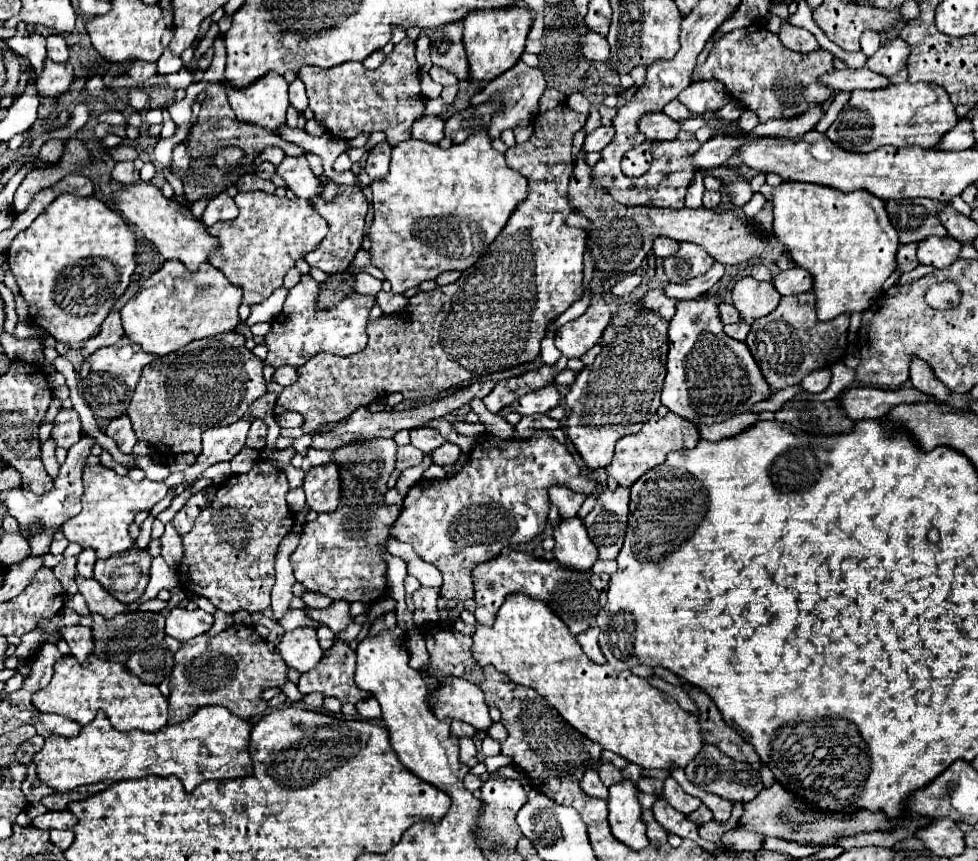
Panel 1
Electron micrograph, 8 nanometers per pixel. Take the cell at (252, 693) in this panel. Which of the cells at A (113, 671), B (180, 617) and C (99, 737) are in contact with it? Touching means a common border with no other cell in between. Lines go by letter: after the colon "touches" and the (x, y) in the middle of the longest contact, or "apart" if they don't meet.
A: touches (167, 710)
B: touches (192, 637)
C: touches (213, 705)

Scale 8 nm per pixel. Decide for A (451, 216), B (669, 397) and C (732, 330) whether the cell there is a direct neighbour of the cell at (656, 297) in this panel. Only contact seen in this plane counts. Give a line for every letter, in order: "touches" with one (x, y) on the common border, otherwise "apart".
A: apart
B: touches (675, 310)
C: apart

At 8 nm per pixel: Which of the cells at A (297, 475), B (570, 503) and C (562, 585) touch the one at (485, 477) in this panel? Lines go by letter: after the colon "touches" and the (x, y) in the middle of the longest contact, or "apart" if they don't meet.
A: apart
B: touches (566, 487)
C: touches (481, 563)

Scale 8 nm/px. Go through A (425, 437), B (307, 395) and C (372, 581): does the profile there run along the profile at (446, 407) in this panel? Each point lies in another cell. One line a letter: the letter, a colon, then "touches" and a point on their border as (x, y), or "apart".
A: touches (417, 427)
B: touches (351, 413)
C: touches (363, 439)

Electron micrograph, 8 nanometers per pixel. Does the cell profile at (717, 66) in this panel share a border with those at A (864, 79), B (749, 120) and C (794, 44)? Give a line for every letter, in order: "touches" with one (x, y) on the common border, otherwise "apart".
A: touches (824, 83)
B: touches (754, 113)
C: touches (791, 49)

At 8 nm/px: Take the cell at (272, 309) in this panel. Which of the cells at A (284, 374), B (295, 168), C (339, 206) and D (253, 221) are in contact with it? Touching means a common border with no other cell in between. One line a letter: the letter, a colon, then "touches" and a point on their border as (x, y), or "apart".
A: apart
B: apart
C: apart
D: touches (267, 297)

